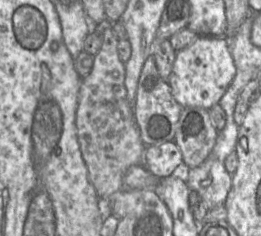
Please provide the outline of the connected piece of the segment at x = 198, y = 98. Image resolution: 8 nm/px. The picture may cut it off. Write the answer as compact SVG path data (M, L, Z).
M198 36L187 47L177 51L169 77L173 98L183 107L209 110L218 104L236 74L236 67L227 43L227 36Z

